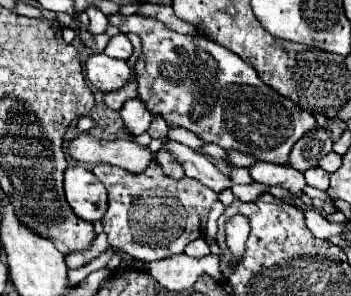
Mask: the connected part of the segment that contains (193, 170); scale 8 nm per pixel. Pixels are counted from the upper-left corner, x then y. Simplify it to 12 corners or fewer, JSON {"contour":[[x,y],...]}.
{"contour":[[162,140],[182,162],[186,176],[200,180],[214,192],[232,188],[204,154],[184,144]]}

